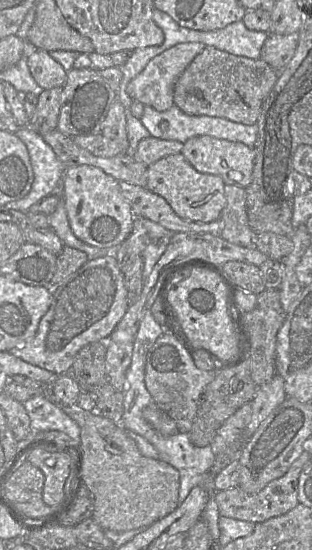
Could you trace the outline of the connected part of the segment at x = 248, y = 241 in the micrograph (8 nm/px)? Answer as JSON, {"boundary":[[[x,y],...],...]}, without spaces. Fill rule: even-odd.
{"boundary":[[[225,184],[224,193],[227,203],[220,216],[222,230],[219,236],[235,245],[249,248],[255,247],[256,235],[248,224],[245,188]]]}

